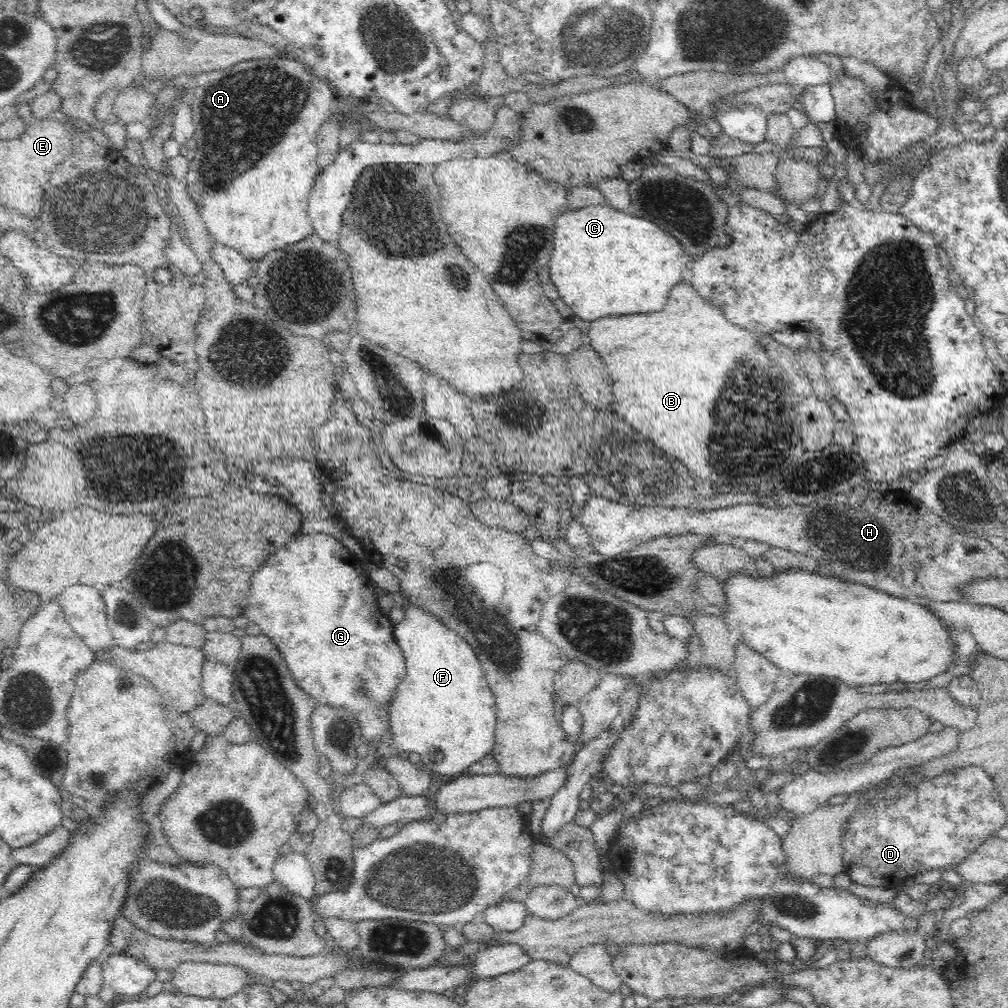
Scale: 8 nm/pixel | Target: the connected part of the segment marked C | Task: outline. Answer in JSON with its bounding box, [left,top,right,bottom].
[548,205,694,320]

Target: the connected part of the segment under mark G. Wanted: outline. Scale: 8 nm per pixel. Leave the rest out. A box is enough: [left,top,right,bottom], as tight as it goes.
[244,532,406,744]

